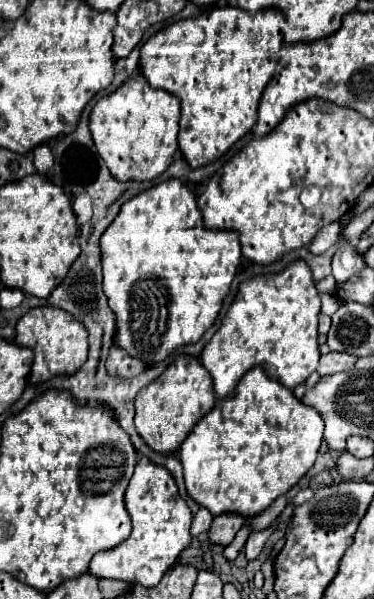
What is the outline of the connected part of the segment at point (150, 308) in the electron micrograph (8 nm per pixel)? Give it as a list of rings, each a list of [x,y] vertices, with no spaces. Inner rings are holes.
[[[179,180],[161,182],[125,202],[117,218],[103,232],[99,246],[103,292],[115,314],[115,344],[129,352],[129,356],[143,360],[145,366],[163,362],[185,344],[195,344],[213,326],[241,264],[239,234],[231,230],[207,230],[193,192]]]

